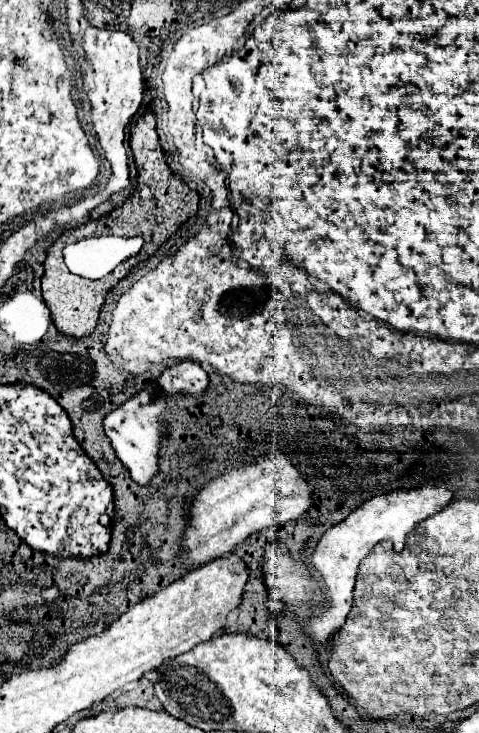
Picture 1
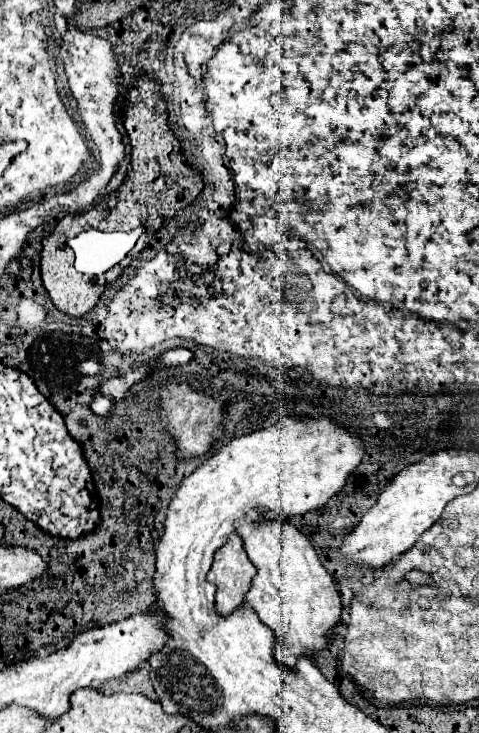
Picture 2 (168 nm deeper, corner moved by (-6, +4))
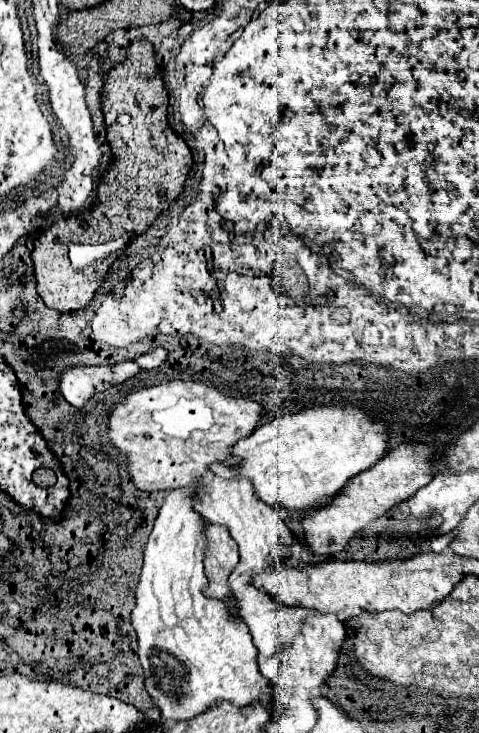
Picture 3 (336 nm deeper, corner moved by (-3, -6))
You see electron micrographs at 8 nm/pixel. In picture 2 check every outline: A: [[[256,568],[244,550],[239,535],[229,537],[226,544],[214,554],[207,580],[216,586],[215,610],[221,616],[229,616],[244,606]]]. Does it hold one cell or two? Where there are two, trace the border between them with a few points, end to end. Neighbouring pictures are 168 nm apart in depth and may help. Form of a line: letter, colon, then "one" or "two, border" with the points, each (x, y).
A: one

